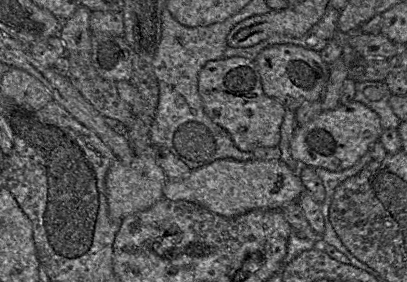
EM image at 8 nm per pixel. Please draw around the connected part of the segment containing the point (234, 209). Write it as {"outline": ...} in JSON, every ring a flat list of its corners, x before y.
{"outline":[[218,159,197,169,177,180,166,180,162,192,165,199,171,201,188,201,220,216,233,217,253,209,280,210,281,206,290,201,297,201,305,187,299,175,288,165,279,160,236,161,233,159]]}

